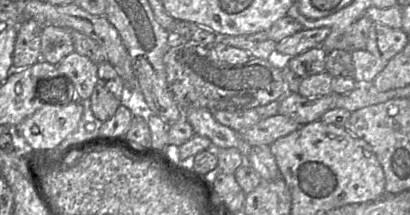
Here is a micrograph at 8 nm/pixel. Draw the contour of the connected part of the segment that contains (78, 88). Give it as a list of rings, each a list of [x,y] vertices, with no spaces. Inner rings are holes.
[[[73,51],[57,64],[57,68],[61,74],[64,74],[62,79],[65,82],[68,80],[69,85],[73,82],[77,100],[90,98],[99,82],[98,64]]]

